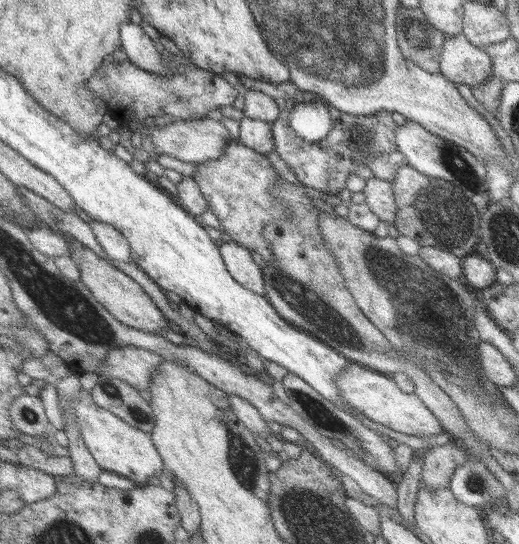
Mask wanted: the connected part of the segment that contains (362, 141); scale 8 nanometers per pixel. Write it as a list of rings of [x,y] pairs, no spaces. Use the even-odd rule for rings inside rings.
[[[242,76],[238,78],[238,81],[240,81],[245,90],[261,92],[278,105],[278,115],[270,123],[270,134],[272,134],[272,144],[274,144],[273,151],[294,172],[294,176],[296,176],[298,182],[303,187],[309,186],[314,188],[314,190],[332,196],[339,195],[344,185],[346,185],[346,177],[355,174],[355,167],[358,164],[366,166],[368,159],[372,155],[378,155],[378,153],[384,153],[384,151],[396,151],[394,131],[396,131],[397,126],[392,122],[390,113],[380,111],[371,115],[356,116],[330,107],[328,108],[328,112],[332,115],[332,128],[330,128],[330,132],[318,142],[307,143],[296,137],[294,131],[288,125],[287,117],[288,112],[292,110],[294,105],[316,100],[315,95],[297,90],[289,81],[272,84],[243,78]]]

